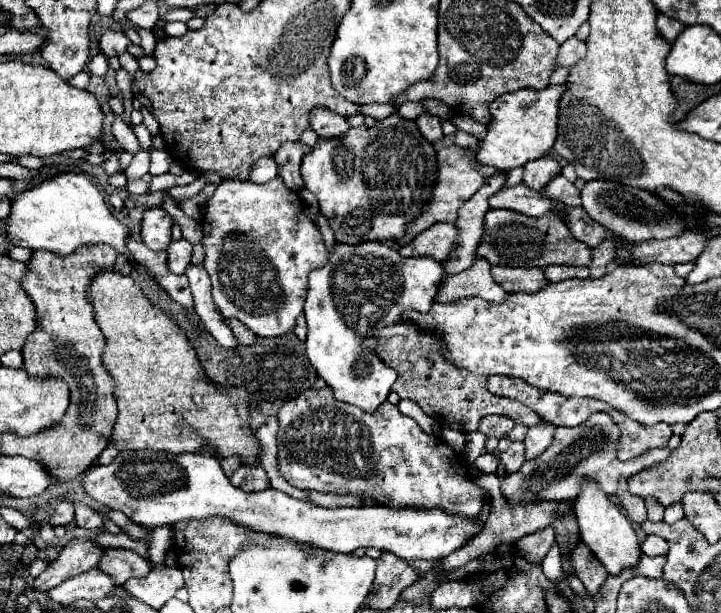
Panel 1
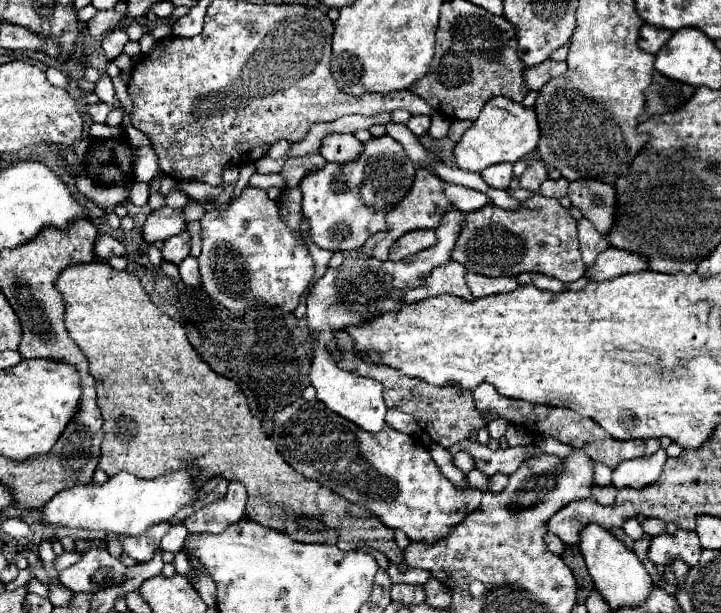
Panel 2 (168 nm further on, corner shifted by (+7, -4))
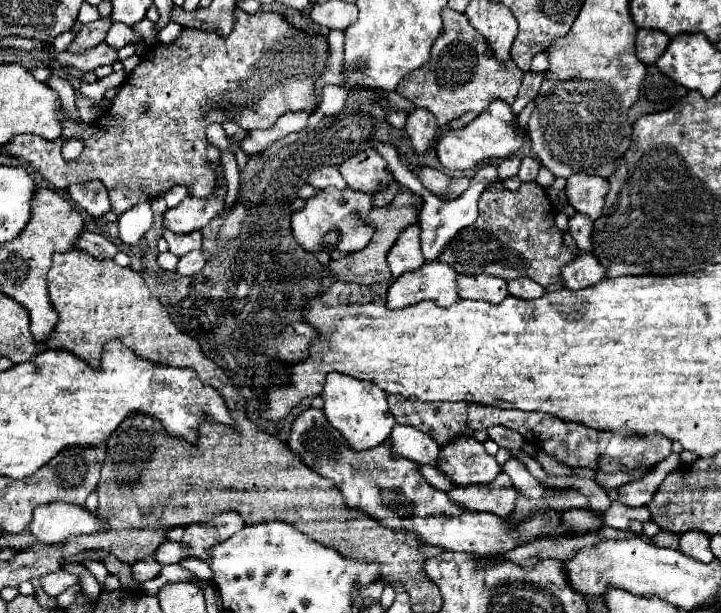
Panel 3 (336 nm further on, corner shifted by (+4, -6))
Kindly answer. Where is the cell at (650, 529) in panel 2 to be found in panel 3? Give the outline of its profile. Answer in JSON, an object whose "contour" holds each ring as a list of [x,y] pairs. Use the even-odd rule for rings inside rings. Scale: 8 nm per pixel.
{"contour":[[[660,530],[656,536],[652,536],[652,542],[656,546],[664,546],[664,548],[678,548],[678,540],[680,540],[678,534],[666,532],[666,530]]]}

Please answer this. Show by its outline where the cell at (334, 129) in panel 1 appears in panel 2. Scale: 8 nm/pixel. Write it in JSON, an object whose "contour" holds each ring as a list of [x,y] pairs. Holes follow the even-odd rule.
{"contour":[[[329,134],[323,140],[321,154],[327,162],[333,164],[349,164],[361,156],[363,144],[353,134]]]}

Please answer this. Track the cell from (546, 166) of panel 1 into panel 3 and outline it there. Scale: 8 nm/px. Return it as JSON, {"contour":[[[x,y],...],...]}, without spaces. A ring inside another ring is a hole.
{"contour":[[[500,182],[486,188],[480,196],[478,220],[456,234],[440,262],[450,264],[458,274],[490,274],[506,282],[524,274],[542,286],[560,282],[562,266],[570,264],[578,254],[564,244],[562,232],[554,224],[556,210],[550,204],[546,190],[538,182],[524,182],[516,192],[506,190]],[[486,258],[498,260],[486,264]]]}

